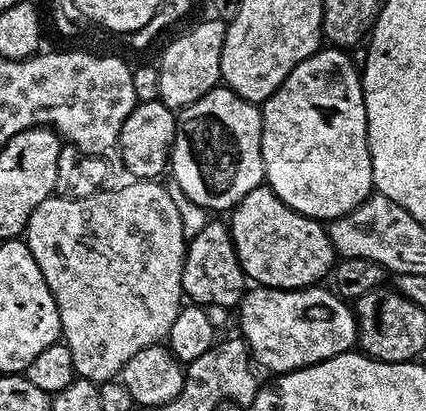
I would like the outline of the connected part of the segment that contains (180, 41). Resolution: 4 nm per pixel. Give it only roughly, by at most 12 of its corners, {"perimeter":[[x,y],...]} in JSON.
{"perimeter":[[201,21],[161,53],[159,100],[187,108],[221,81],[226,22]]}

